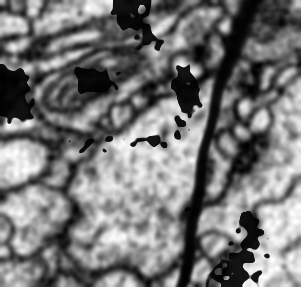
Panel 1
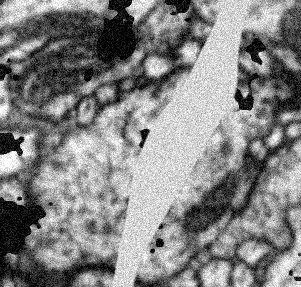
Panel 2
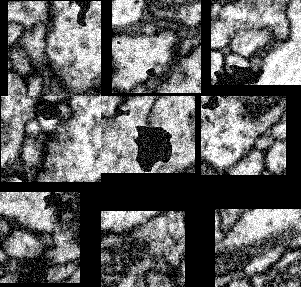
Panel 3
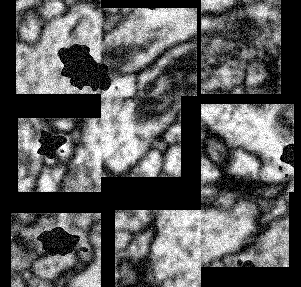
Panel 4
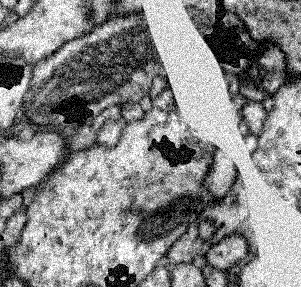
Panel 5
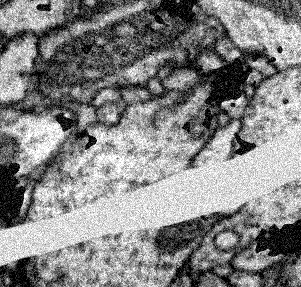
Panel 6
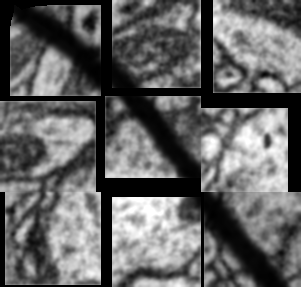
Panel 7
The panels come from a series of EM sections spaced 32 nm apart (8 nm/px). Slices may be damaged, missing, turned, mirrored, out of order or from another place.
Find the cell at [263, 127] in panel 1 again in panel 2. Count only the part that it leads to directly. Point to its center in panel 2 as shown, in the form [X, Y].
[295, 130]

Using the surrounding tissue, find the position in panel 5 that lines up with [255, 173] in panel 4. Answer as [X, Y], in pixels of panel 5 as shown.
[278, 63]

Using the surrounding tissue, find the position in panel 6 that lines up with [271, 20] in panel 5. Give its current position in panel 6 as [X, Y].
[252, 26]

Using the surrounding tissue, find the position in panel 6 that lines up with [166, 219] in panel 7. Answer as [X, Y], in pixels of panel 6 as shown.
[140, 248]

